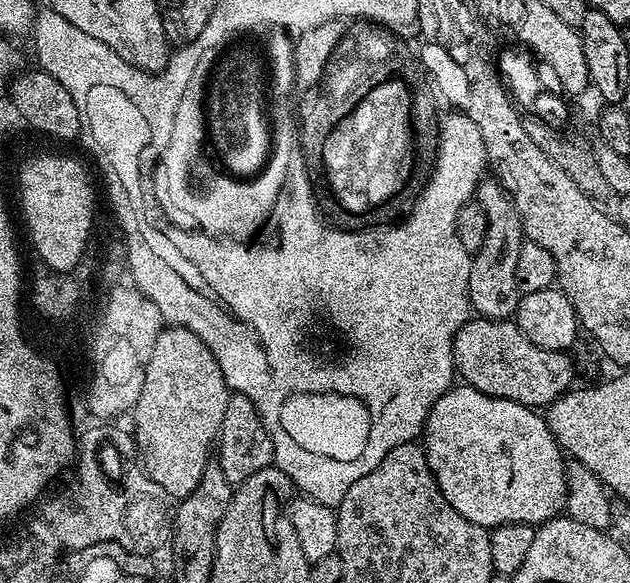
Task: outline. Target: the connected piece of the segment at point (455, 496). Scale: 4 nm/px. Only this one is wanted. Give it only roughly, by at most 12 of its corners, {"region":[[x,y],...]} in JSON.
{"region":[[462,382],[432,406],[426,461],[493,530],[566,507],[545,415]]}

